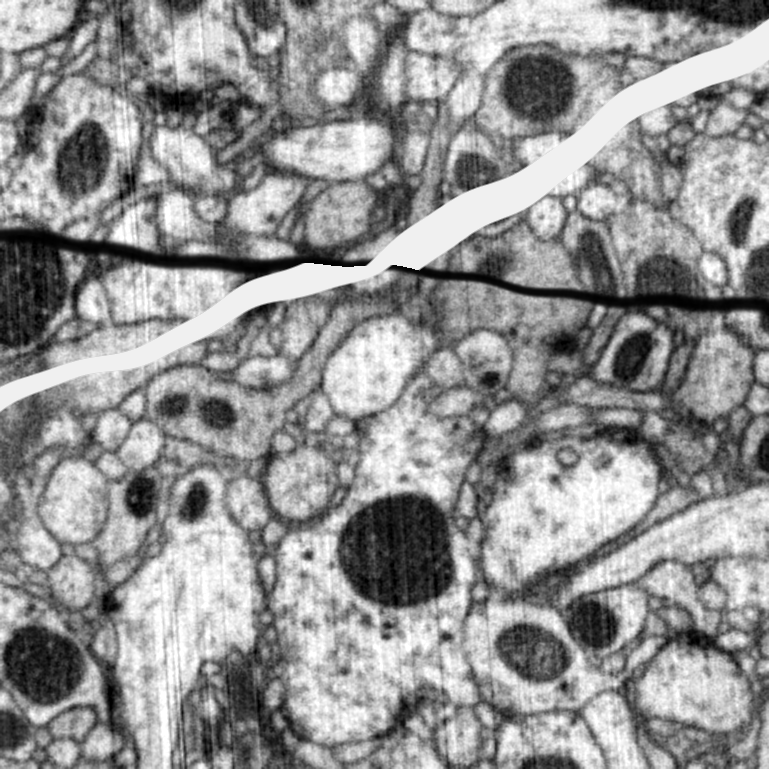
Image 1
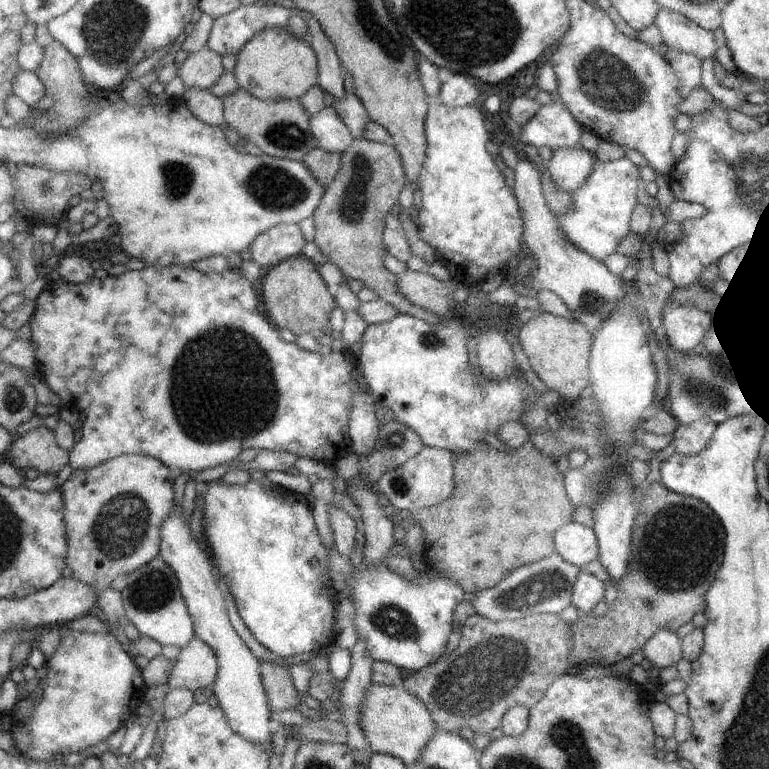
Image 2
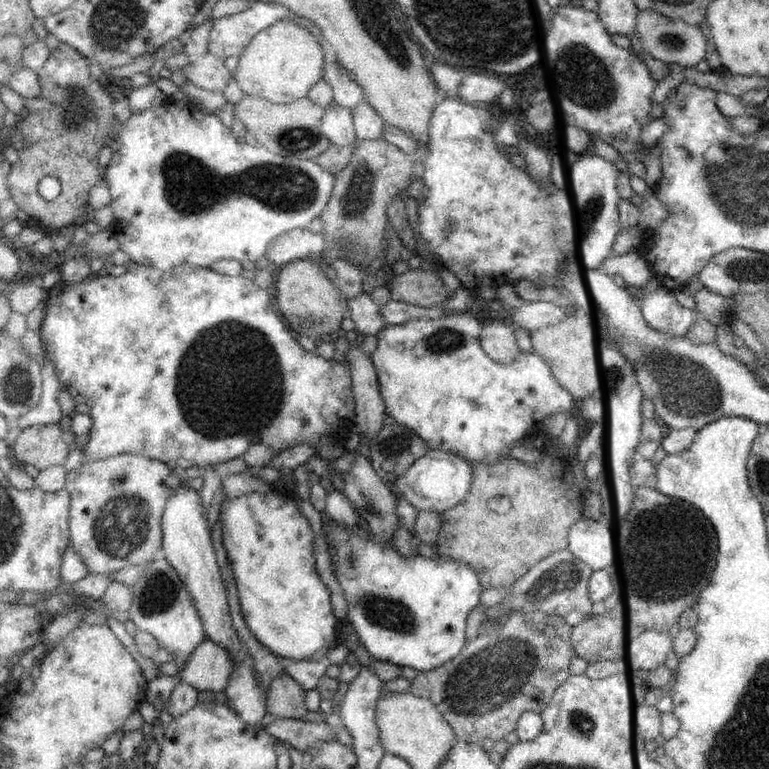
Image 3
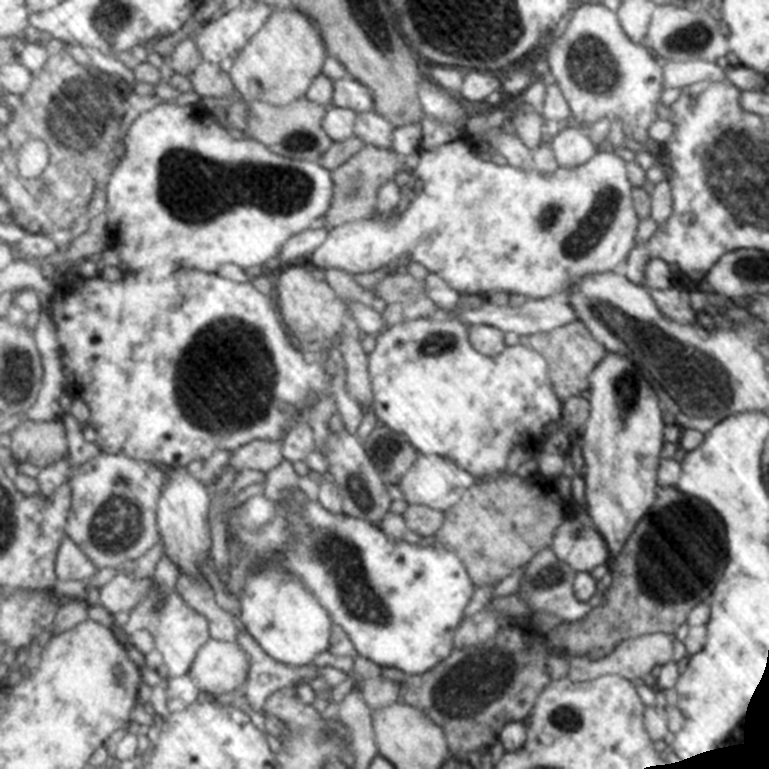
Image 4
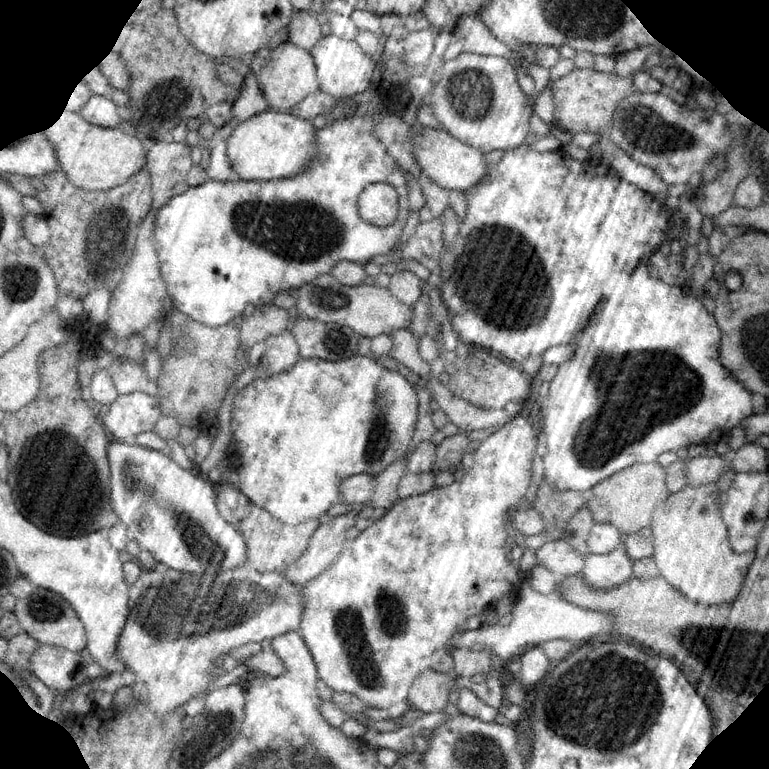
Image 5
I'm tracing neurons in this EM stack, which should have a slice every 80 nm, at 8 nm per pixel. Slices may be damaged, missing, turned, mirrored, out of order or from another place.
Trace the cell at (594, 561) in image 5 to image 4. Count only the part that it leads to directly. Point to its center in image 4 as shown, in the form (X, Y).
(349, 94)

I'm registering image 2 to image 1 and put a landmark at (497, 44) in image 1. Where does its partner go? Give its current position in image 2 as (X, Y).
(725, 504)

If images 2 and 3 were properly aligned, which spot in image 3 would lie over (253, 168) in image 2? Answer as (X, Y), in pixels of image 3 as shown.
(257, 167)

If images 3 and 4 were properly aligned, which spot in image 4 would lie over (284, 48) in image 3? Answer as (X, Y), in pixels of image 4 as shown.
(281, 48)

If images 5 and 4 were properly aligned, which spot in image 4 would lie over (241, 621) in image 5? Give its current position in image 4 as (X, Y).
(655, 325)

